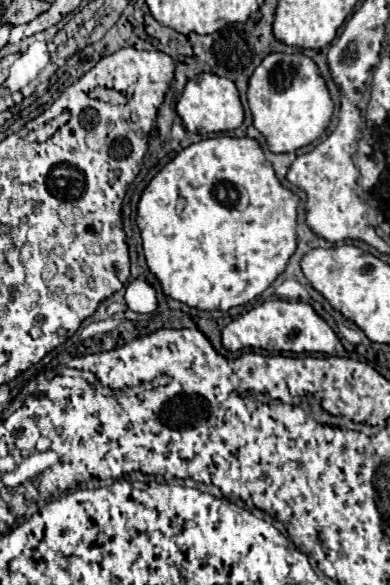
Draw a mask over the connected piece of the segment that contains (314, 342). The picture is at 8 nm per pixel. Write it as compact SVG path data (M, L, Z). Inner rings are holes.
M276 298L232 320L222 330L222 344L232 352L242 348L264 348L264 350L282 350L282 352L332 354L338 344L338 336L328 326L328 322L316 314L316 310L308 302L288 302Z

